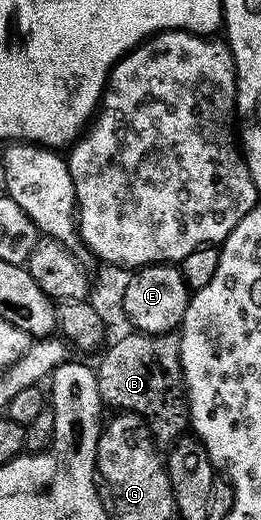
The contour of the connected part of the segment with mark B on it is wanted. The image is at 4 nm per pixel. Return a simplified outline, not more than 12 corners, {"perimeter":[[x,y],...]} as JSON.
{"perimeter":[[128,332],[95,366],[102,403],[154,439],[190,429],[176,333]]}

